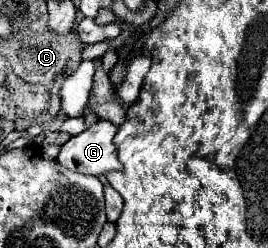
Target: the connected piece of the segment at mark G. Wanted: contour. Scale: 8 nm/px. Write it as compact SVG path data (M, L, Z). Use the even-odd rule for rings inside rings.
M97 120L85 132L73 136L59 152L57 160L75 172L101 176L109 170L121 170L115 138L117 126L109 120Z

